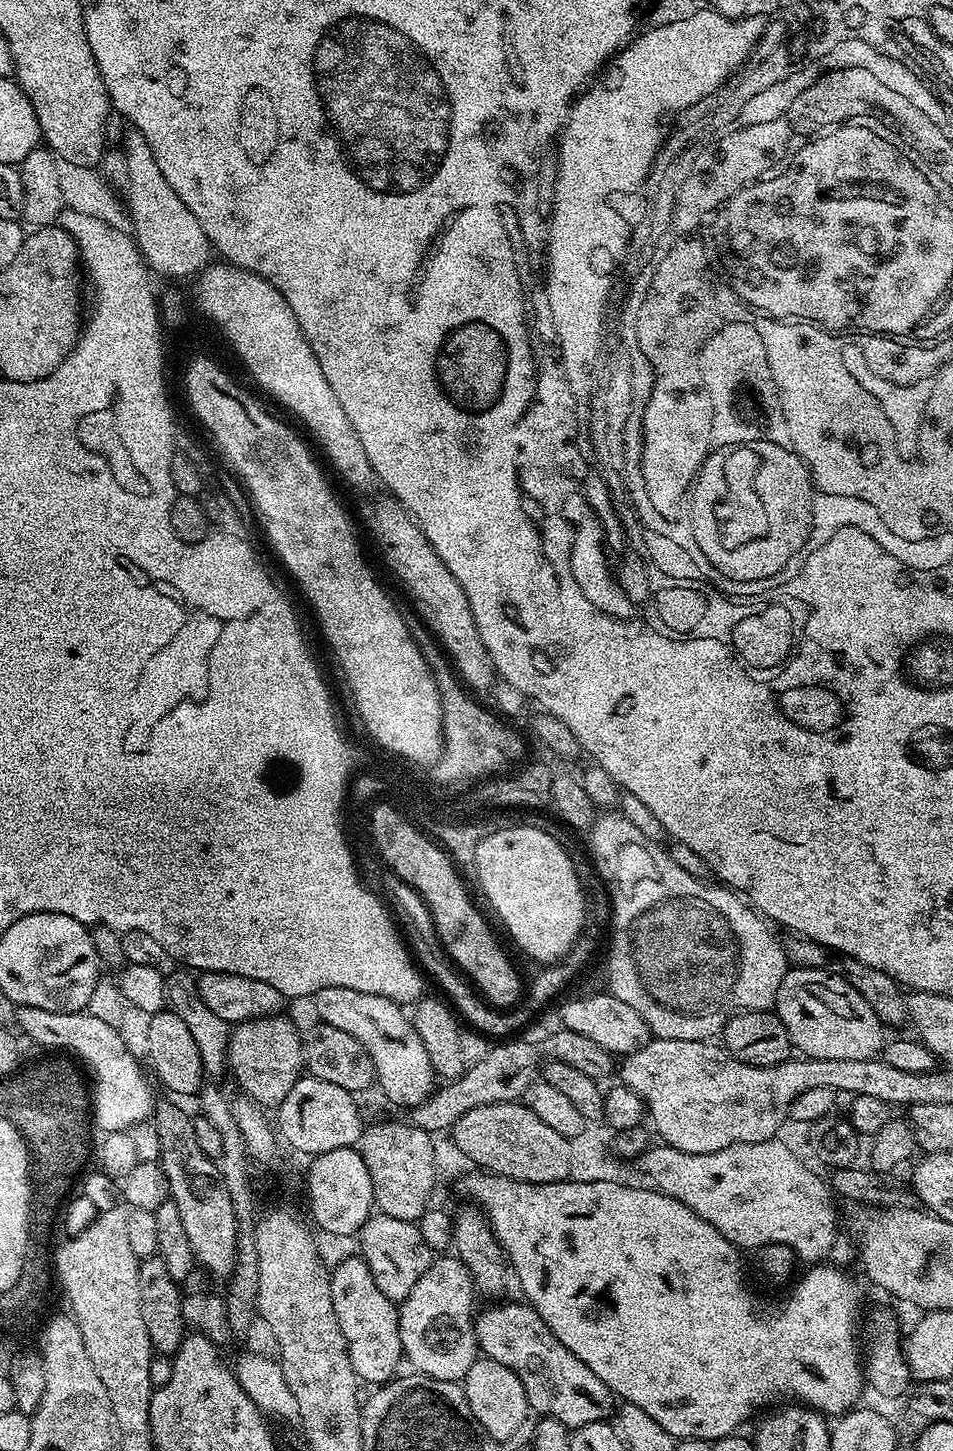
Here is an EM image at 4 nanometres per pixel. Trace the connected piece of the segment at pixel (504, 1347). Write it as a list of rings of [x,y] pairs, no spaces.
[[[504,1302],[493,1303],[496,1304],[493,1308],[488,1308],[481,1316],[479,1313],[475,1317],[476,1342],[479,1351],[487,1359],[502,1362],[507,1368],[514,1370],[514,1374],[518,1374],[518,1380],[522,1382],[522,1390],[526,1390],[529,1409],[537,1417],[558,1418],[558,1422],[565,1424],[569,1430],[575,1430],[594,1422],[611,1421],[618,1407],[618,1400],[608,1389],[606,1382],[602,1382],[602,1378],[598,1378],[598,1374],[594,1374],[594,1370],[590,1370],[590,1366],[586,1366],[586,1362],[582,1362],[574,1354],[570,1354],[570,1350],[566,1350],[566,1346],[562,1346],[562,1342],[558,1342],[558,1338],[554,1338],[550,1326],[546,1326],[546,1322],[542,1322],[542,1318],[534,1311],[531,1304],[527,1302],[500,1303]]]

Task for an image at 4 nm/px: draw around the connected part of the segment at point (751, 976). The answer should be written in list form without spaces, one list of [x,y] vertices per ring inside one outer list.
[[[608,810],[597,815],[591,828],[586,832],[586,848],[600,879],[603,880],[610,901],[610,917],[612,916],[612,949],[608,952],[608,968],[606,967],[607,987],[611,995],[617,996],[626,1006],[634,1006],[638,1014],[647,1022],[653,1037],[662,1040],[706,1040],[711,1041],[715,1034],[723,1033],[724,1023],[738,1012],[763,1012],[771,1009],[776,1003],[778,986],[782,986],[782,978],[788,973],[790,961],[784,945],[771,932],[769,921],[761,916],[755,908],[749,906],[733,889],[721,886],[716,882],[705,882],[692,877],[676,866],[668,857],[667,851],[657,841],[646,838],[646,834],[634,830],[630,822],[620,815],[619,811]]]

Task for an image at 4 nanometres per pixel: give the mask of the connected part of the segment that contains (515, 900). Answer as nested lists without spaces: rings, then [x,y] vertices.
[[[516,822],[508,829],[498,830],[496,833],[482,838],[477,844],[474,874],[476,874],[477,882],[480,883],[481,890],[484,891],[485,898],[488,899],[489,906],[496,911],[497,918],[504,923],[504,928],[512,935],[513,942],[516,943],[530,959],[537,960],[537,965],[555,964],[556,961],[562,959],[566,953],[576,945],[577,940],[581,939],[583,932],[580,931],[584,928],[584,908],[586,912],[586,893],[576,873],[576,867],[572,865],[572,857],[568,855],[567,848],[565,848],[555,836],[551,836],[543,827],[531,828],[528,824],[518,824],[518,822]]]

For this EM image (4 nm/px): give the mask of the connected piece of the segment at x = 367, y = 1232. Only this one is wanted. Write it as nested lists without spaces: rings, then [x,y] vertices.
[[[383,1214],[369,1216],[368,1221],[360,1227],[359,1240],[358,1255],[366,1262],[366,1266],[370,1266],[370,1274],[374,1274],[378,1290],[382,1290],[382,1294],[386,1294],[386,1298],[393,1302],[409,1296],[434,1259],[432,1250],[423,1241],[419,1225],[403,1221],[402,1218],[390,1218]]]

